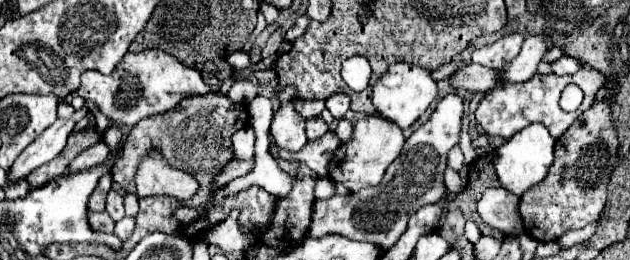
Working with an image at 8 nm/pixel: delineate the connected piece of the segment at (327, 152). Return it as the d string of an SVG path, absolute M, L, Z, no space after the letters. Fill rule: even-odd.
M326 131L320 139L306 143L304 149L298 151L296 155L294 153L286 153L284 149L278 149L278 147L270 147L270 153L274 157L280 157L280 159L304 161L318 177L328 177L328 165L330 165L332 157L334 157L334 151L340 145L342 145L342 141L338 139L338 135L332 133L332 131Z

